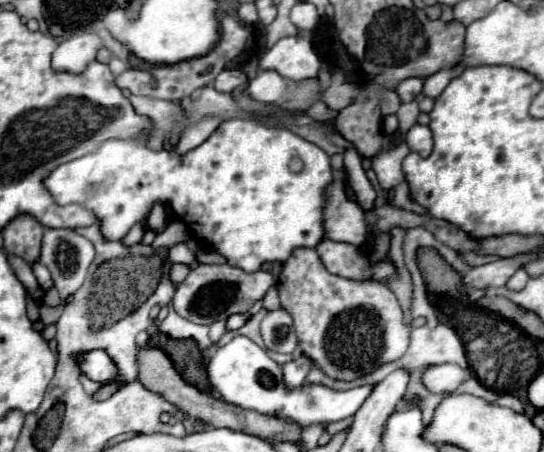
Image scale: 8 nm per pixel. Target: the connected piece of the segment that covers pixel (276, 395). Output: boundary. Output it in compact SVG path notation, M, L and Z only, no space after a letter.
M235 337L227 345L219 347L207 363L207 377L211 387L221 395L223 401L239 405L243 409L255 409L259 413L277 415L283 419L291 419L299 423L303 429L309 425L327 425L331 421L341 421L353 417L355 411L363 405L367 395L373 391L371 385L349 389L349 391L333 391L323 385L303 385L295 391L287 391L281 379L281 367L253 343L249 337Z

